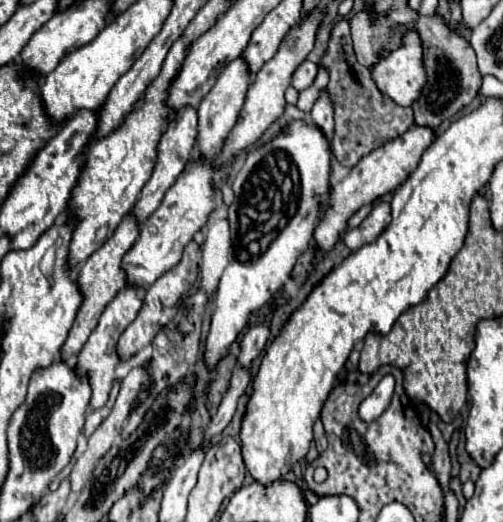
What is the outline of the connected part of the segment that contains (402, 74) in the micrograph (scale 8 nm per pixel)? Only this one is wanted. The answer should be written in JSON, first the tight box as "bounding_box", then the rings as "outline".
{"bounding_box":[372,31,426,107],"outline":[[[408,31],[404,45],[380,59],[380,63],[372,69],[372,79],[376,81],[382,95],[394,99],[400,105],[410,107],[416,101],[420,87],[426,83],[422,45],[416,31]]]}

